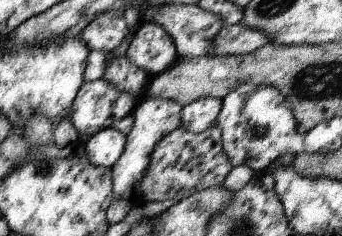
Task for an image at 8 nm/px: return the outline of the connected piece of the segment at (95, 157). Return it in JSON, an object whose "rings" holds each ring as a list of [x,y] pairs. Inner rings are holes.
{"rings":[[[114,127],[95,132],[85,143],[86,160],[96,167],[110,168],[123,153],[126,136]]]}

